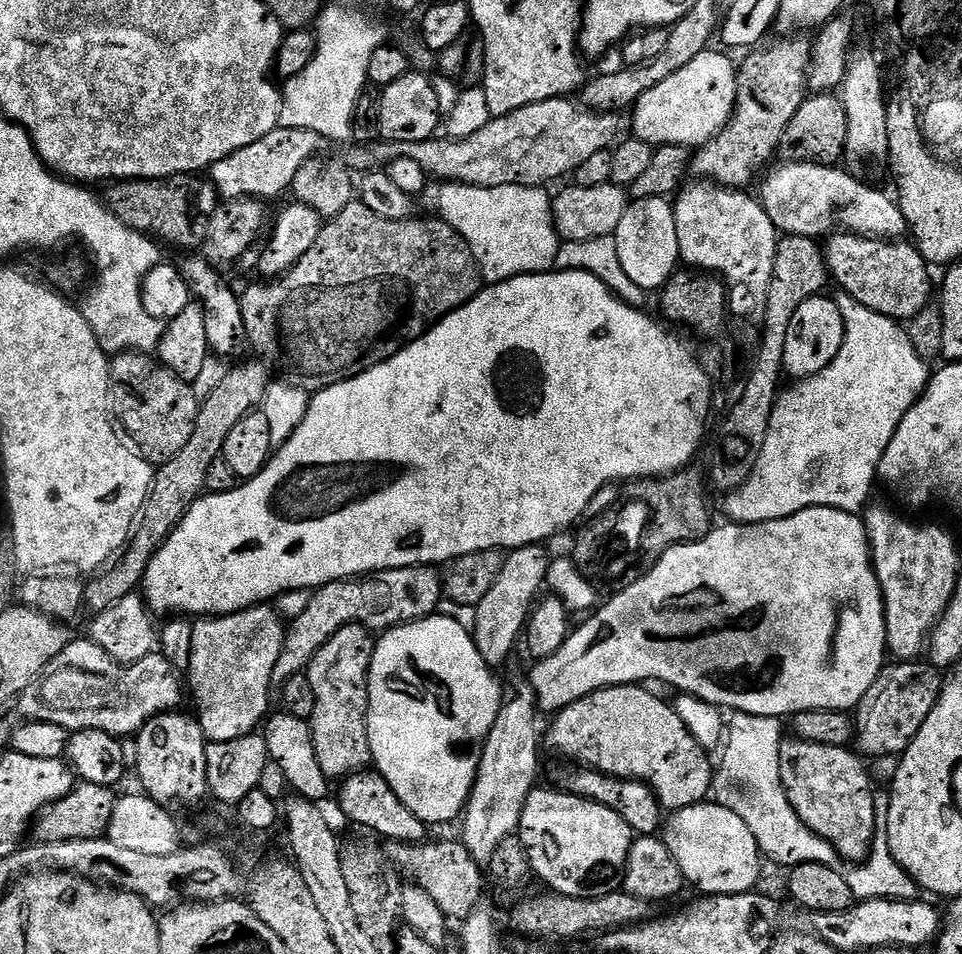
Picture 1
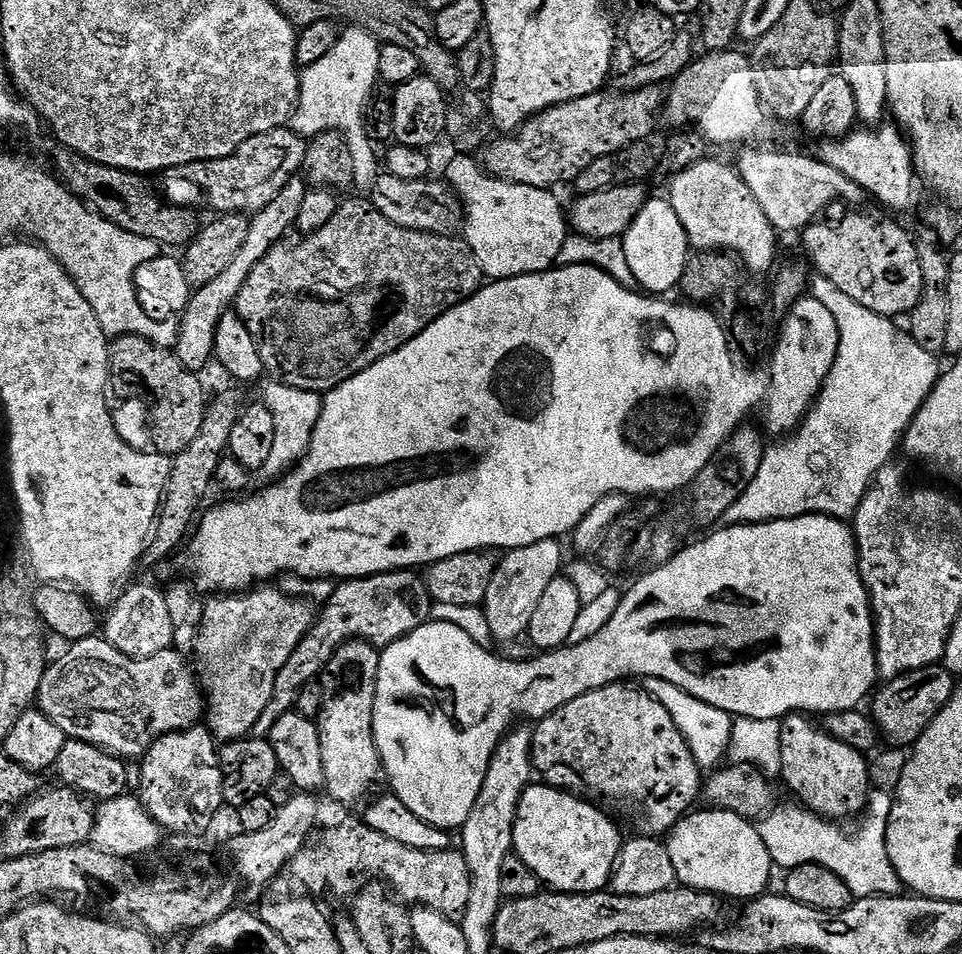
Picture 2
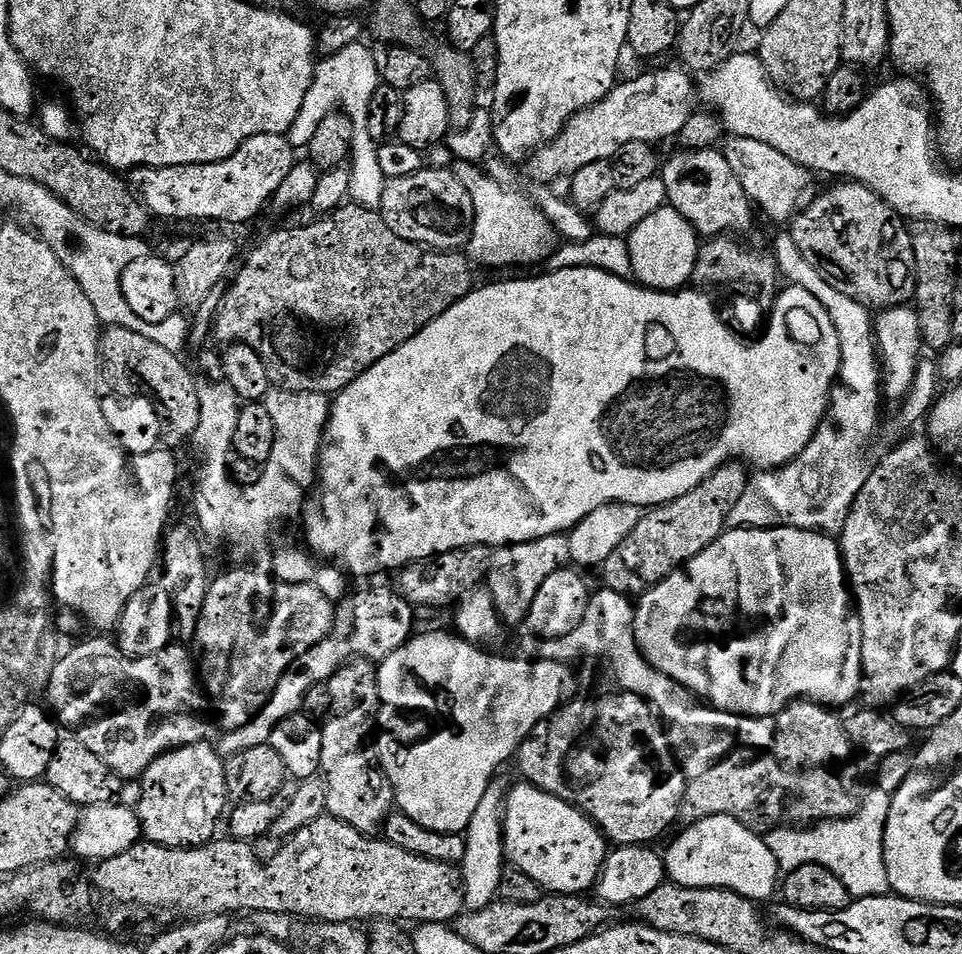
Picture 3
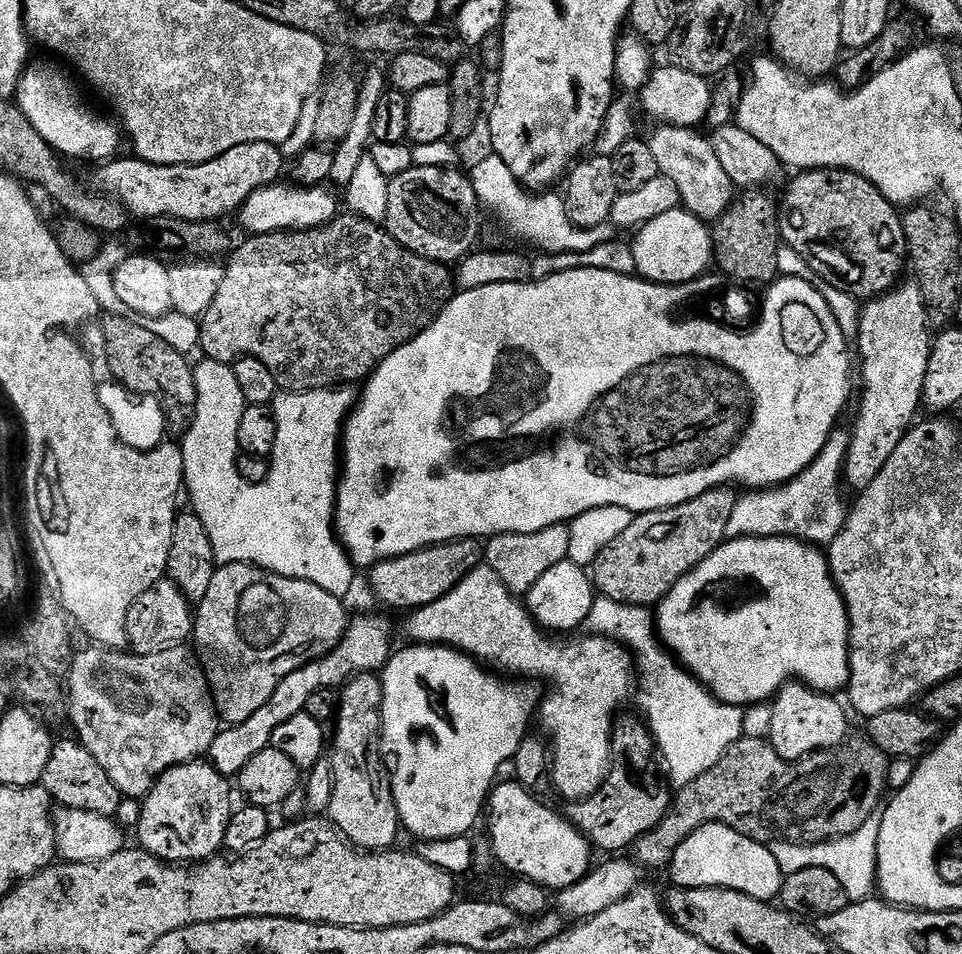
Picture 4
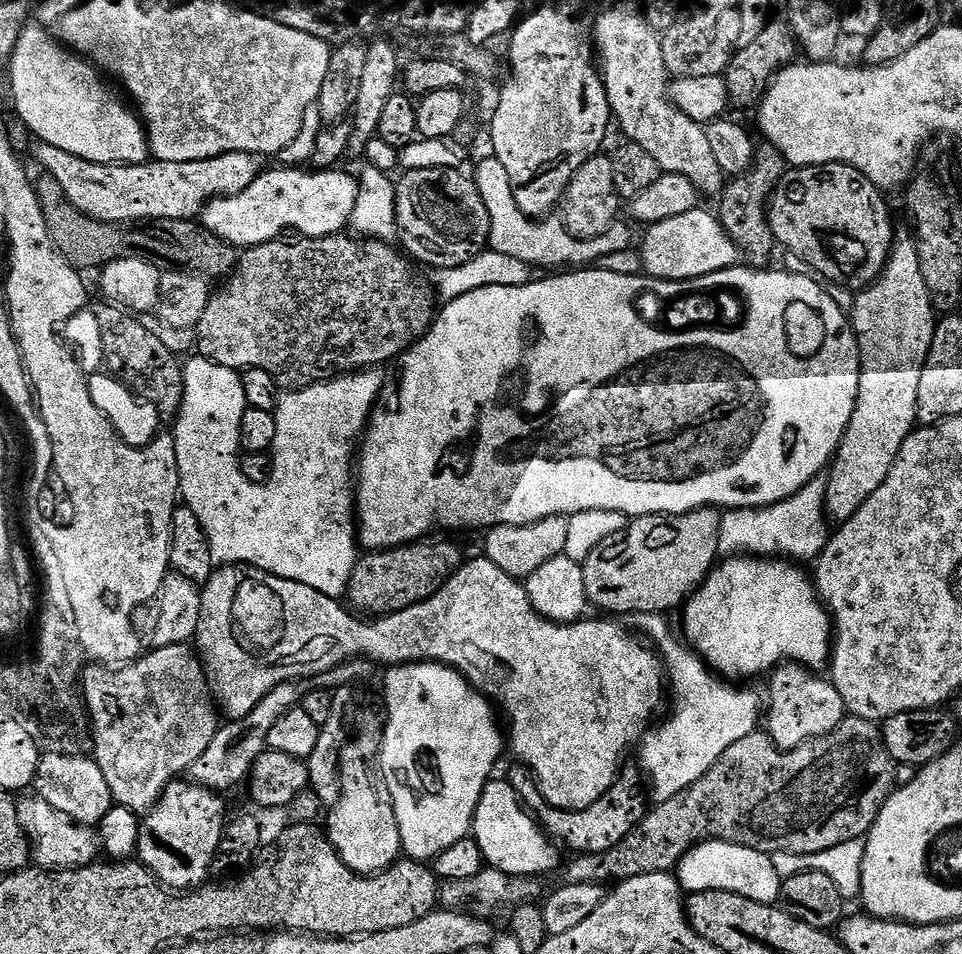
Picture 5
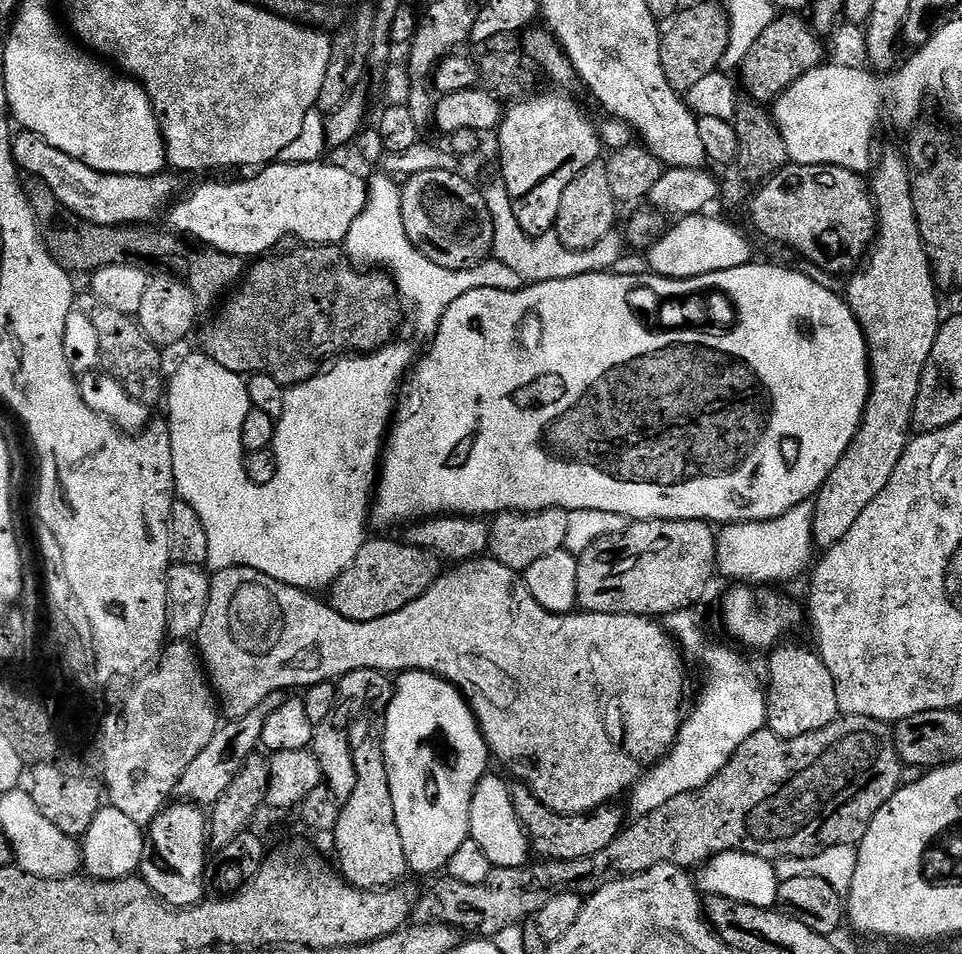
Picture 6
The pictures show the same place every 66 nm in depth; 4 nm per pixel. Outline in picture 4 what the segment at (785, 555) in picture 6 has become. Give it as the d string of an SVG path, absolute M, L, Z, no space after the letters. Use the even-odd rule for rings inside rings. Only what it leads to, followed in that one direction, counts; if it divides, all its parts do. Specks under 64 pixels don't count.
M837 430L830 434L826 446L814 458L814 462L802 474L798 474L789 480L787 484L777 484L774 488L763 490L752 490L741 495L736 501L734 510L730 513L730 523L726 525L726 537L737 540L743 536L792 536L795 540L803 540L805 544L827 546L838 538L838 534L844 525L846 515L846 504L844 508L844 496L840 493L842 489L842 477L844 474L844 459L848 457L849 433Z

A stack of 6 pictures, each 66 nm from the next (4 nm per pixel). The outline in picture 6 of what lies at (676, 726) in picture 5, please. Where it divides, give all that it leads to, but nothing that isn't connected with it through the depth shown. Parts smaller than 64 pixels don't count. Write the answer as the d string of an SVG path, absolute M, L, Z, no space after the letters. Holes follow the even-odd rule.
M699 607L678 610L674 614L663 617L662 627L673 640L680 646L684 653L685 661L696 664L704 664L704 689L700 692L700 697L696 700L696 705L691 705L690 711L685 715L681 725L680 733L677 734L675 742L671 748L659 757L651 765L652 768L640 781L635 781L631 789L632 796L632 816L639 818L658 810L658 806L666 806L670 798L678 798L678 794L687 792L696 792L702 786L709 784L730 762L730 758L750 738L750 734L765 731L768 722L768 697L766 695L765 685L762 683L762 676L755 672L748 665L748 660L743 656L743 651L737 650L731 643L719 644L710 633L707 632L708 616L700 612Z

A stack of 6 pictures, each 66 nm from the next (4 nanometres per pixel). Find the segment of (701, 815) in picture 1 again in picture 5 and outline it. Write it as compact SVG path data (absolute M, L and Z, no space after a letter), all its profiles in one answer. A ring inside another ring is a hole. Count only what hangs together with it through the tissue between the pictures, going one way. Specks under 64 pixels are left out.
M704 840L694 845L680 860L678 879L681 889L688 894L706 890L726 890L730 894L742 894L742 898L747 900L771 905L779 901L782 883L778 870L774 870L774 862L769 853L725 840Z

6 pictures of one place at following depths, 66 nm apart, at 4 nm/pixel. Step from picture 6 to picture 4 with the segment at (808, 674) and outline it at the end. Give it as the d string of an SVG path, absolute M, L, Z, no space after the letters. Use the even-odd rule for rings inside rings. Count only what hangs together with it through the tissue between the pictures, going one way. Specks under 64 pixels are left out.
M789 682L776 693L770 704L774 722L770 722L770 734L767 739L778 754L778 758L795 762L810 755L811 752L827 752L848 739L849 713L845 705L843 703L840 705L836 699L835 695L815 692L807 684L799 682Z

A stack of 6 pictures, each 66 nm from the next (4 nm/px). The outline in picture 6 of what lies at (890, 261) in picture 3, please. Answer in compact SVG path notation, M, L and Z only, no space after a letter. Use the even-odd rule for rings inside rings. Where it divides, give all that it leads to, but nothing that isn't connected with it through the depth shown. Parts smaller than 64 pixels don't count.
M789 163L752 193L751 208L752 224L766 239L781 240L786 247L805 256L805 261L815 264L821 273L833 272L836 276L843 272L855 273L874 243L876 203L872 201L869 181L861 173L851 172L842 166Z

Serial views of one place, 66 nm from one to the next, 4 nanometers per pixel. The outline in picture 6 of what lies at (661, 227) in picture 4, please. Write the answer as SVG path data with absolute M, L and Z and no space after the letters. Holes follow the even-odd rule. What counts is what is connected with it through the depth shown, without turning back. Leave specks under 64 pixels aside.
M712 214L685 216L673 224L676 225L673 228L671 225L646 252L651 271L657 276L664 276L667 280L689 280L737 268L753 259L751 242L734 225L715 220Z

